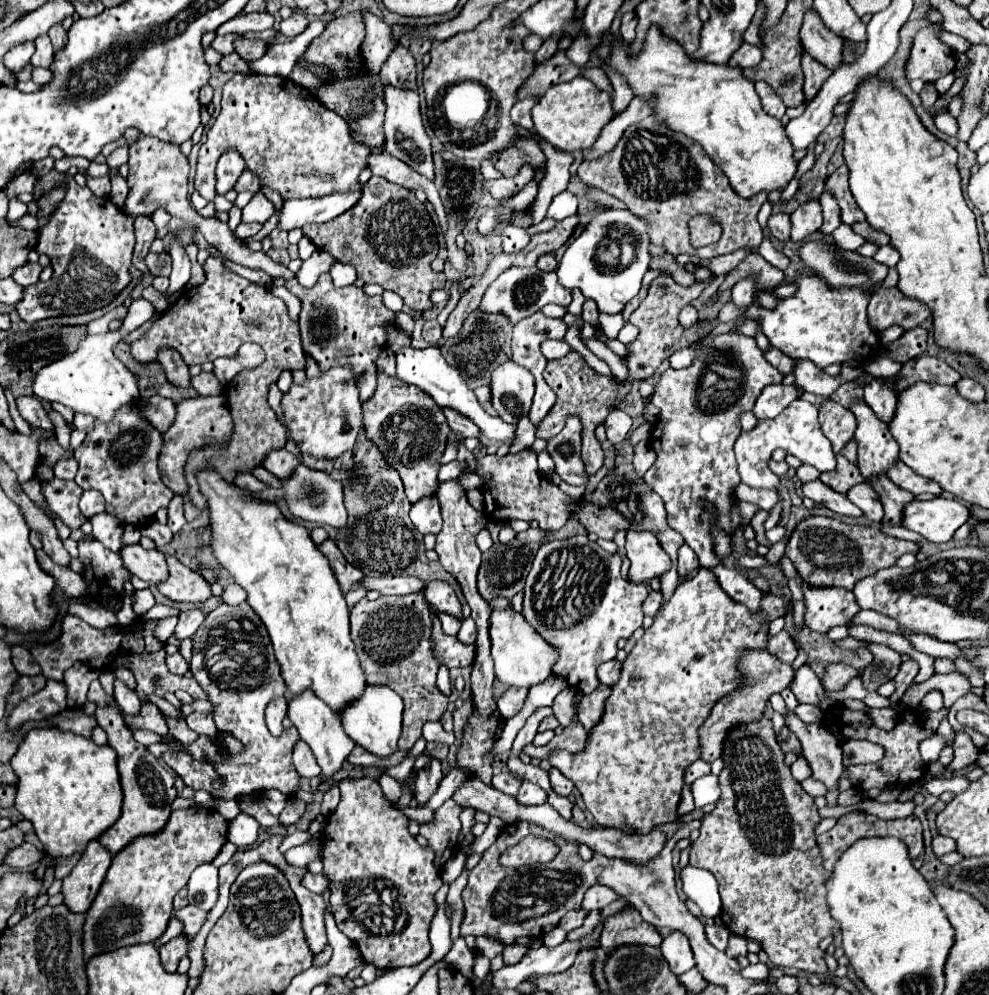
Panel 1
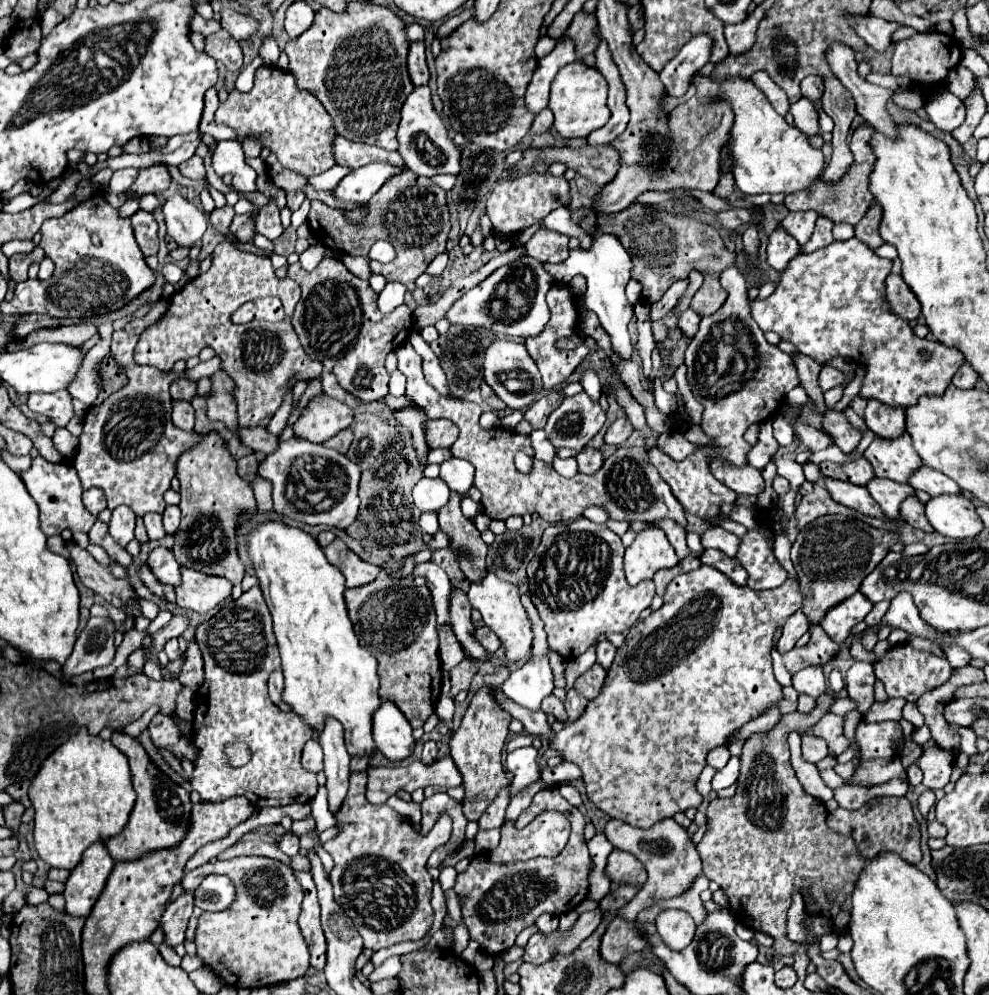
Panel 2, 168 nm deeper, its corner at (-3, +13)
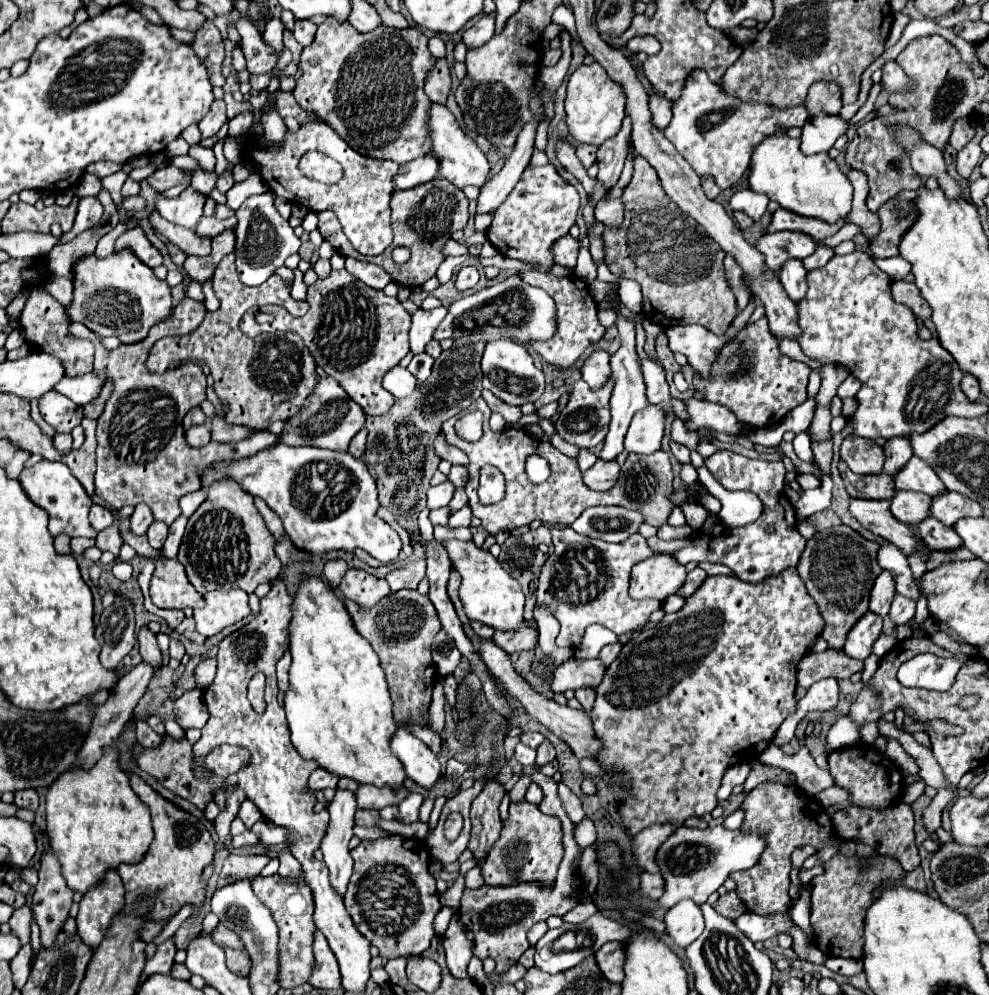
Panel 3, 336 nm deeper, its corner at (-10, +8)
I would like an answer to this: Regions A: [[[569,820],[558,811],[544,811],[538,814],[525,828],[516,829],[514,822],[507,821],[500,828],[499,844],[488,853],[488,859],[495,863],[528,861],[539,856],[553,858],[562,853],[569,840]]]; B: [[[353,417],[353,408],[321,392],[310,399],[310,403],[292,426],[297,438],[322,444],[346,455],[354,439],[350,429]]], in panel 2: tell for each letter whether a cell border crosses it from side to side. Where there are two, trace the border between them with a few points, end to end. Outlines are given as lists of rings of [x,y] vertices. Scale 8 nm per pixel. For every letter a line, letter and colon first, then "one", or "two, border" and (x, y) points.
A: one
B: two, border (349, 427), (347, 426), (339, 430), (322, 444)

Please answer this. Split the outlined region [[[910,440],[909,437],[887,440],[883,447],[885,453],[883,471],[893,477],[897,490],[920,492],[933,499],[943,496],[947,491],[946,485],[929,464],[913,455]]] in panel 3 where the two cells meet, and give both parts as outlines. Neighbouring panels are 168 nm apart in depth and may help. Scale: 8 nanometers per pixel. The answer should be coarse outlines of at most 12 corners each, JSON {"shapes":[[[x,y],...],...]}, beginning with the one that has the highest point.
{"shapes":[[[910,438],[887,440],[883,471],[896,476],[912,459]],[[915,455],[893,476],[897,490],[933,499],[946,485]]]}

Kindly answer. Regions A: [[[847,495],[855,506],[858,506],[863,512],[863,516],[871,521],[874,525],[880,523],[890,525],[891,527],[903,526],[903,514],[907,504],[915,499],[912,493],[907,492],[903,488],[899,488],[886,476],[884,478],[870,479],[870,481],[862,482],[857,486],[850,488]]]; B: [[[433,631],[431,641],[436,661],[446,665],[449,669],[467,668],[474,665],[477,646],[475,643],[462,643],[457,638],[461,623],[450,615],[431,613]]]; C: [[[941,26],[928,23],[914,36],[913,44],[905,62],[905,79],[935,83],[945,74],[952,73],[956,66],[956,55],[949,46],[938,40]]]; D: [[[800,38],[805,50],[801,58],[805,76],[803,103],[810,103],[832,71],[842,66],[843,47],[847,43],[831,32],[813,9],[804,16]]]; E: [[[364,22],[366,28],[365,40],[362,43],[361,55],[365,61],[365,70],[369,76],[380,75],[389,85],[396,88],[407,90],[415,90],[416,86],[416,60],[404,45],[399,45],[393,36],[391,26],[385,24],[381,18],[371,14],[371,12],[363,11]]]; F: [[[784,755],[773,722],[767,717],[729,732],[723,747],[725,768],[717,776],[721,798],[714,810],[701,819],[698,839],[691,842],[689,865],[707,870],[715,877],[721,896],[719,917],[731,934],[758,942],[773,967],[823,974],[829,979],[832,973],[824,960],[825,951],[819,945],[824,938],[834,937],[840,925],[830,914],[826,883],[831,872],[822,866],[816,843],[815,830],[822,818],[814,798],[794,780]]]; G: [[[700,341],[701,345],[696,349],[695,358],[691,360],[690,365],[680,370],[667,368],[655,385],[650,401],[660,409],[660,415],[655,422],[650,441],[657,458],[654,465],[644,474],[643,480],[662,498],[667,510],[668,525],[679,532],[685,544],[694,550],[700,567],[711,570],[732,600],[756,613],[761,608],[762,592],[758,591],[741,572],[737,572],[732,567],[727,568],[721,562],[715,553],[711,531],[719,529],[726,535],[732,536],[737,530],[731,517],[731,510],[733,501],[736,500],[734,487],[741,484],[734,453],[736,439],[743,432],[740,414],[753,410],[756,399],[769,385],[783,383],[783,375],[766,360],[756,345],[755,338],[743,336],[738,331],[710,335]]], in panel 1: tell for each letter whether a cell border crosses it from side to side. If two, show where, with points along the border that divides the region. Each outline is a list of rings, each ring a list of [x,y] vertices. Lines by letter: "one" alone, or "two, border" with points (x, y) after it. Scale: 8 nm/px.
A: two, border (869, 481), (871, 487), (879, 496), (883, 507), (882, 522)
B: two, border (437, 614), (440, 630), (444, 634), (456, 637)
C: one
D: two, border (805, 50), (818, 61), (831, 71)
E: two, border (398, 44), (381, 65), (379, 74)
F: one
G: one

